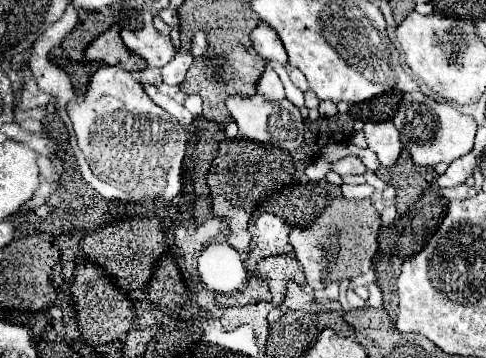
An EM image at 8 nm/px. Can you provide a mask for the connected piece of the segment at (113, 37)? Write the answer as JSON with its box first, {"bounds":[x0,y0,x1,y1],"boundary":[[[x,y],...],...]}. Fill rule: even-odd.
{"bounds":[85,25,147,71],"boundary":[[[111,25],[111,29],[95,37],[85,49],[85,59],[115,65],[127,71],[141,71],[147,67],[147,63],[141,57],[127,51],[119,37],[119,25]]]}

